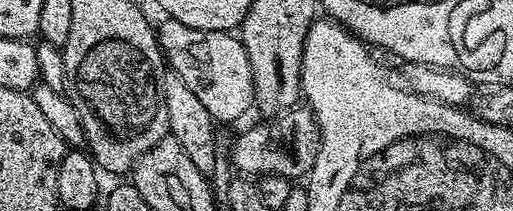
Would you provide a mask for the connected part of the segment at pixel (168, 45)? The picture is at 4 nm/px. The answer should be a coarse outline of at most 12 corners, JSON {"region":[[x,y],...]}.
{"region":[[158,23],[166,65],[235,122],[255,100],[243,43],[225,30]]}

